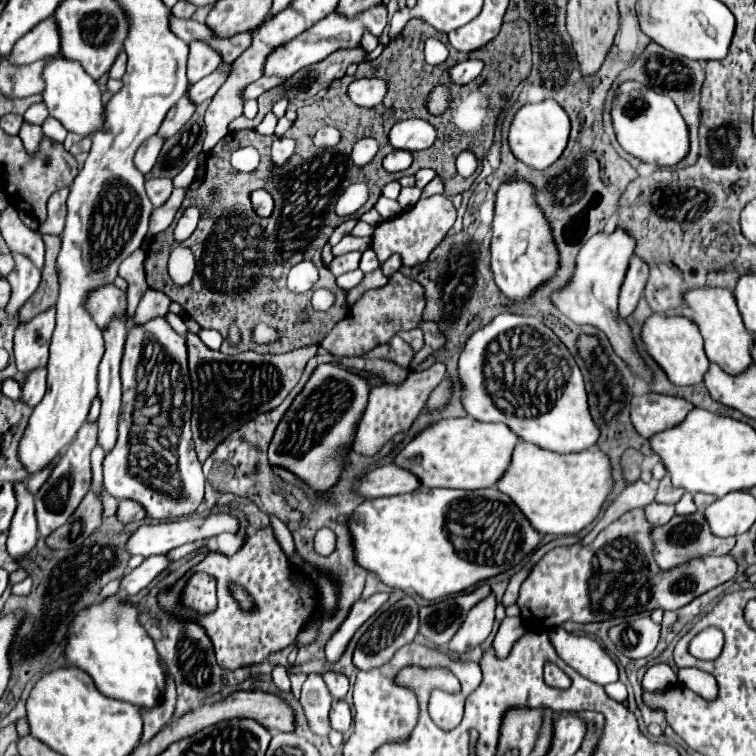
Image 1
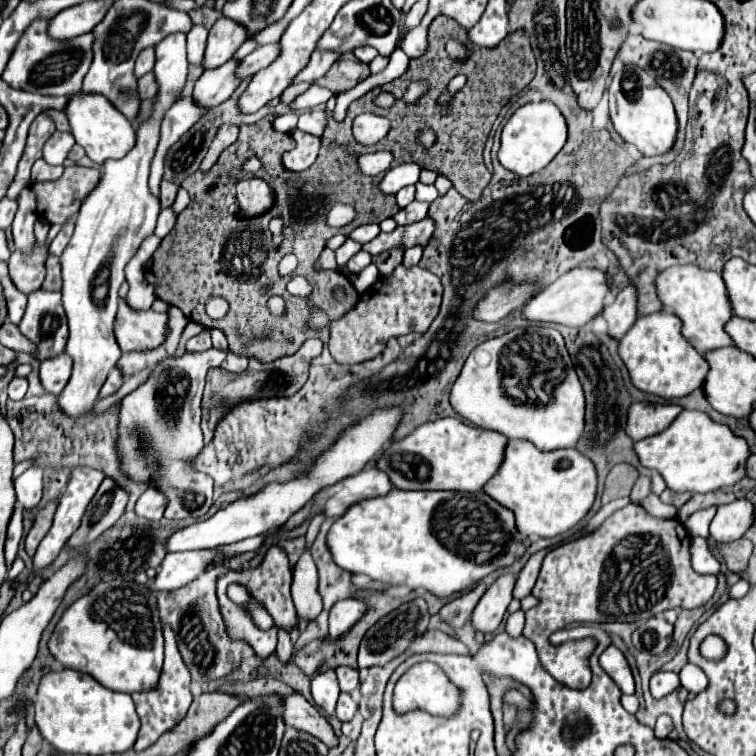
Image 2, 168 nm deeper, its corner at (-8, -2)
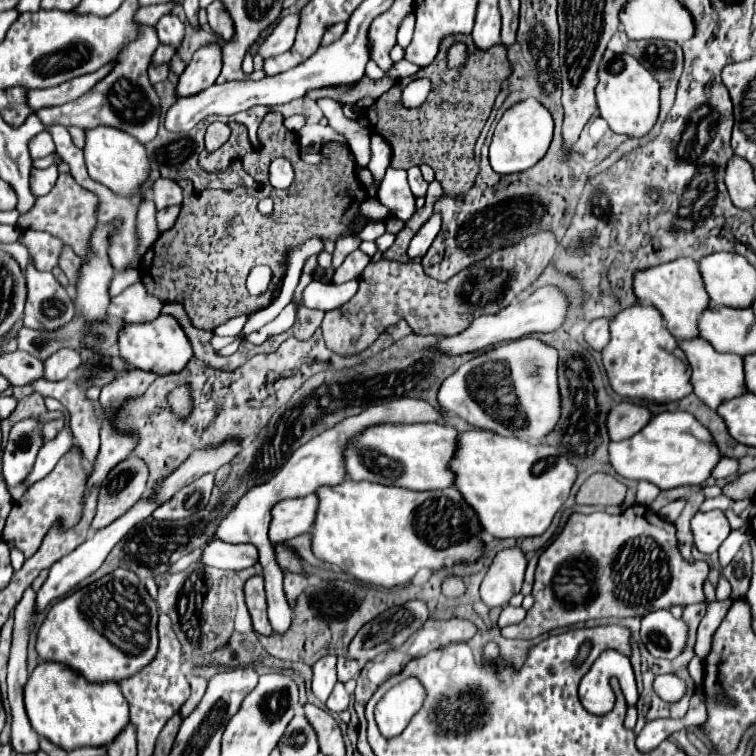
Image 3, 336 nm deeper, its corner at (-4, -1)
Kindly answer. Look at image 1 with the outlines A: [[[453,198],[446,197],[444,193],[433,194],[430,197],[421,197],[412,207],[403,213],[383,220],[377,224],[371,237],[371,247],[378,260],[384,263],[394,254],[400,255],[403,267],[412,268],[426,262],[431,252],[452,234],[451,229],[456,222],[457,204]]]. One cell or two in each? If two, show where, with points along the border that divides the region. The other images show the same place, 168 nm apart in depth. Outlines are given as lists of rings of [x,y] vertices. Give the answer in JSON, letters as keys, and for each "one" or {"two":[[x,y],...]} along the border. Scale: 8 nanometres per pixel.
{"A":"one"}

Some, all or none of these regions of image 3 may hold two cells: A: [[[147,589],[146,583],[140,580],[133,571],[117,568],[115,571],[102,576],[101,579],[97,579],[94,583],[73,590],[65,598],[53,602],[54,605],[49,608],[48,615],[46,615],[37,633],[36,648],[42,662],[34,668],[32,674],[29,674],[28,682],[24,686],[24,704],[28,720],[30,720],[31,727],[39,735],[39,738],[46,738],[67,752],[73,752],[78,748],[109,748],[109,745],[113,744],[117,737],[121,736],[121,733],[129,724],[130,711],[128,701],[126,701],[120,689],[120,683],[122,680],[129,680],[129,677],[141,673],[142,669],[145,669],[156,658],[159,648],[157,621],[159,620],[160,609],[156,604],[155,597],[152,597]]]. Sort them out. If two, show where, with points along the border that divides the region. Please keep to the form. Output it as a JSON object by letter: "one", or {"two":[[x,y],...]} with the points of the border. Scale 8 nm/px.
{"A":{"two":[[42,661],[66,664],[92,682],[112,681],[119,683]]}}

